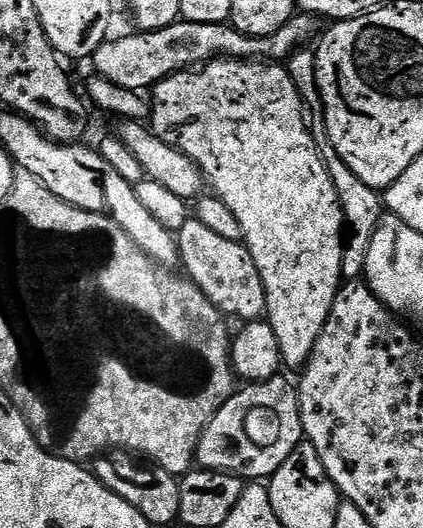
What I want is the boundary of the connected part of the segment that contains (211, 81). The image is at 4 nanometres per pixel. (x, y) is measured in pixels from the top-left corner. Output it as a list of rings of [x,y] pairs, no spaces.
[[[219,59],[209,62],[193,71],[185,73],[171,73],[164,78],[152,90],[152,108],[148,118],[152,131],[164,143],[175,145],[176,148],[188,159],[192,159],[202,172],[205,184],[212,188],[213,196],[219,197],[224,203],[228,203],[232,215],[240,223],[242,241],[247,251],[252,255],[256,263],[256,271],[260,271],[260,279],[264,283],[266,292],[265,320],[269,321],[272,331],[276,331],[276,343],[280,347],[283,366],[288,370],[301,371],[305,369],[308,359],[313,357],[316,339],[324,331],[324,323],[328,323],[332,303],[336,299],[338,290],[343,284],[342,276],[342,247],[344,244],[344,226],[342,223],[342,208],[340,199],[336,195],[336,187],[324,167],[324,163],[318,154],[316,143],[312,143],[312,135],[306,126],[306,116],[302,110],[302,100],[296,91],[296,83],[292,83],[292,75],[289,68],[282,63],[267,63],[261,59]]]

